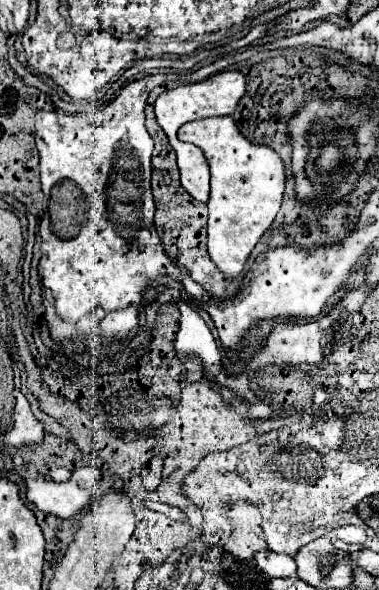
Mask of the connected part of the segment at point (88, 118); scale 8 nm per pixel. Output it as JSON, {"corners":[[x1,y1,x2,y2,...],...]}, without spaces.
{"corners":[[161,75,155,77,143,77,139,81,129,83,121,95,115,101,98,108,91,113,83,115,69,115,69,113,55,113,55,111,39,111,35,115,35,139,37,139,37,149,41,155,41,185,45,199,49,205,45,207,45,221,39,223,39,235,41,235,41,251,43,257,39,261,39,277,41,277,41,287,43,287,43,305,45,305,45,319,51,329,53,341,61,339,77,339,83,335,99,335,105,345,109,345,115,337,125,339,129,331,137,327,139,321,139,229,147,229,151,225,151,213,155,213,155,203,151,195,151,151,153,151,153,139,145,129,145,103,153,87,163,85]]}

